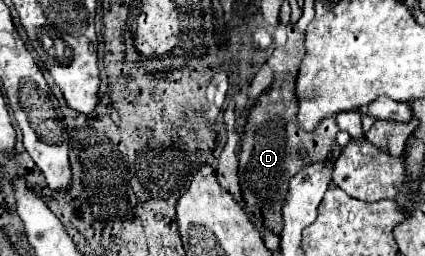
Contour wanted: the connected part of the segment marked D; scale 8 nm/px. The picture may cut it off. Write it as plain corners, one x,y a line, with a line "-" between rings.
293,25
287,27
287,35
289,35
287,43
283,47
277,47
267,61
267,65
273,69
273,83
265,93
261,93
259,101
251,107
241,137
241,153
239,153
239,185
241,185
241,197
247,207
247,213
251,213
255,221
263,223
263,227
275,235
279,235
283,229
281,209
287,197
289,179
305,165
327,161
331,147
335,143
335,135
339,131
333,117
321,121
315,133
303,133
303,129
299,129
295,121
295,113
297,113
295,73
305,53
303,49
305,37

